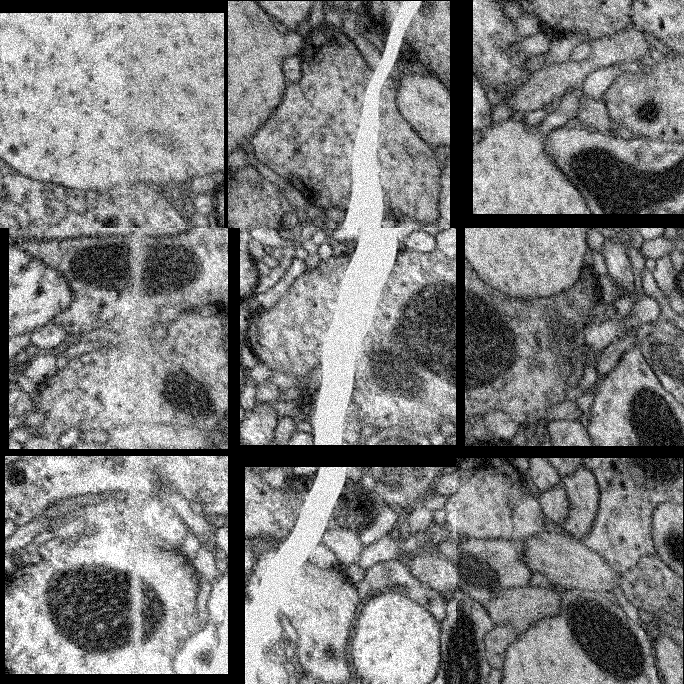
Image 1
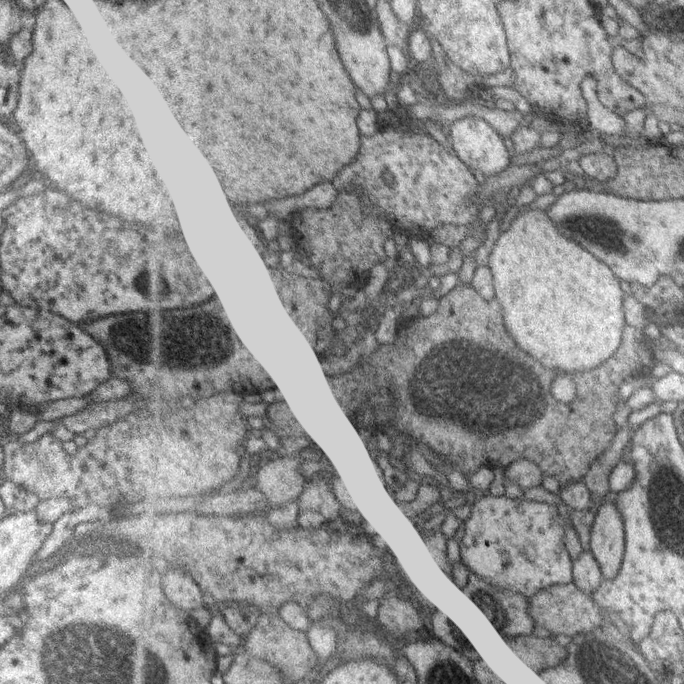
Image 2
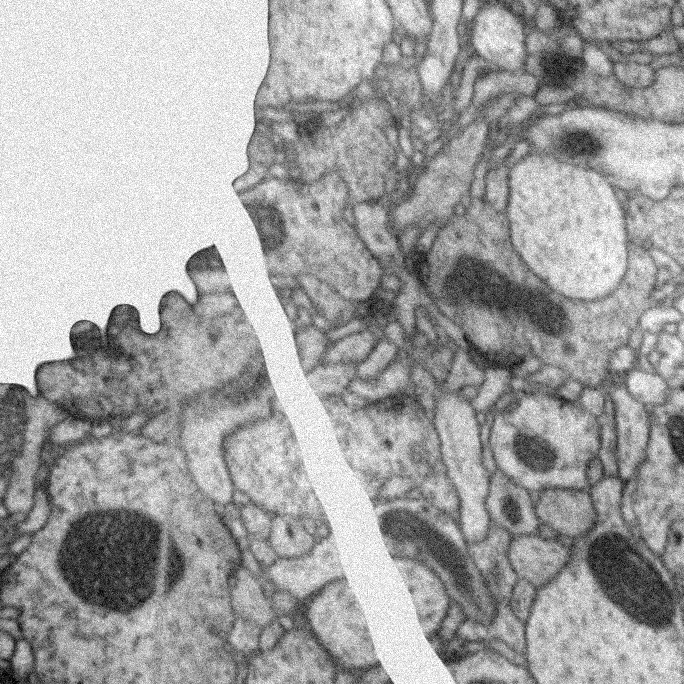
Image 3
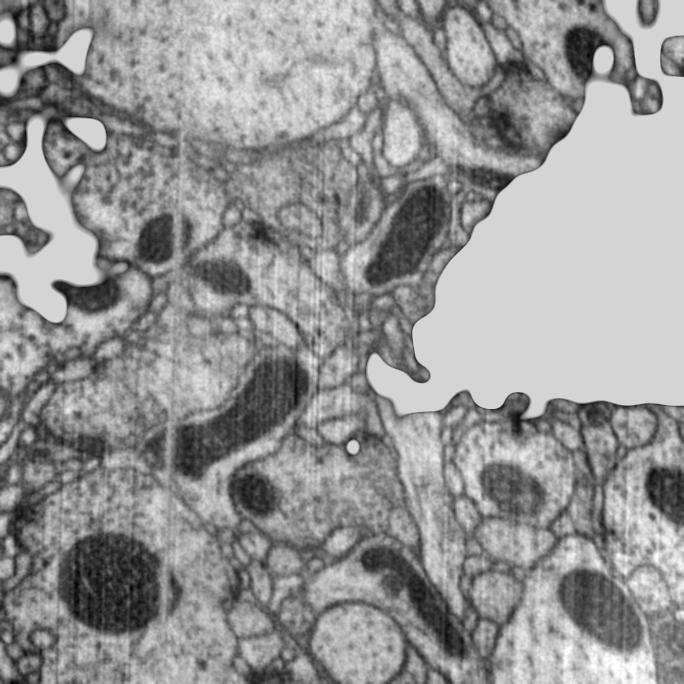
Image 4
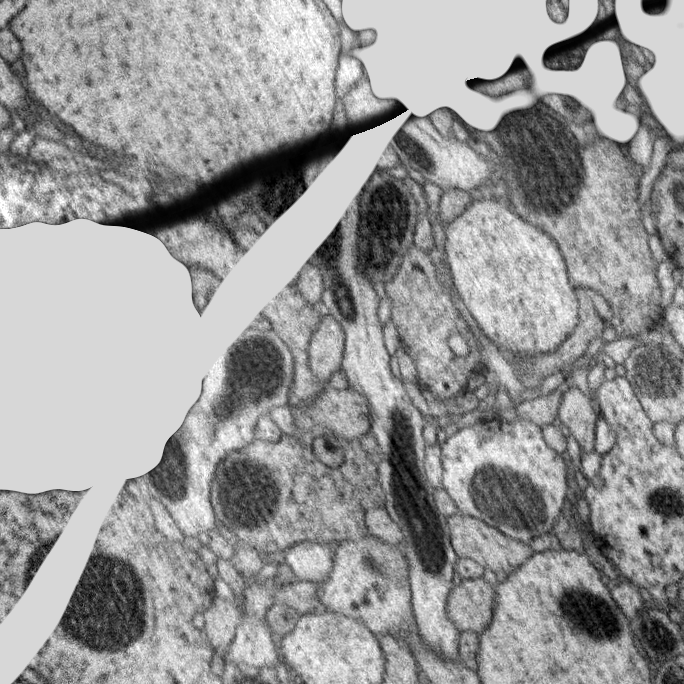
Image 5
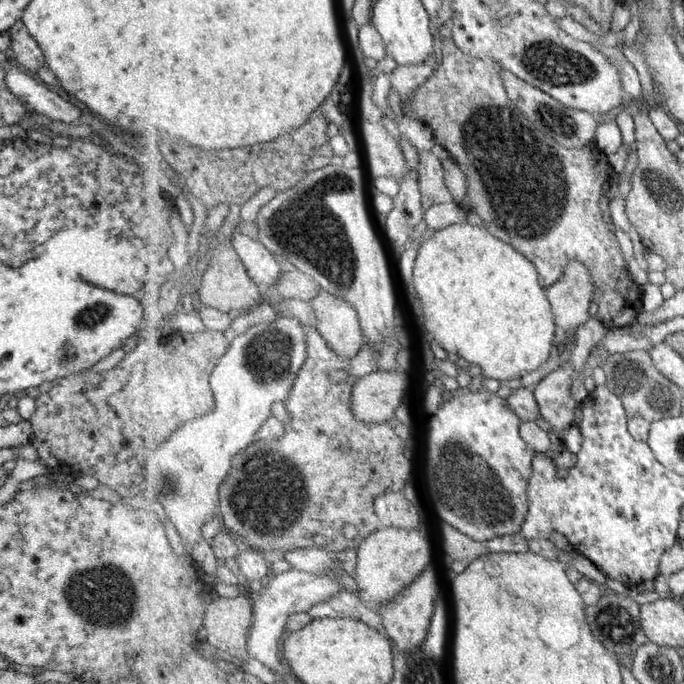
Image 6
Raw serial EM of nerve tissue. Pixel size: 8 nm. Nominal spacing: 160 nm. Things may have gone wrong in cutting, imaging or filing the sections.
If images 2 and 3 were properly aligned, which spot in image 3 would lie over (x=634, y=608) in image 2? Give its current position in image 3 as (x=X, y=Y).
(x=653, y=517)

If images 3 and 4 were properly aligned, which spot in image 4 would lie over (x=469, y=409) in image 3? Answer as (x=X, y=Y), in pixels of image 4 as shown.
(x=434, y=450)

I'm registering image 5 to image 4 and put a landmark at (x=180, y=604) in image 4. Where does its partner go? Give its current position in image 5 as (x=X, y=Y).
(x=164, y=620)

